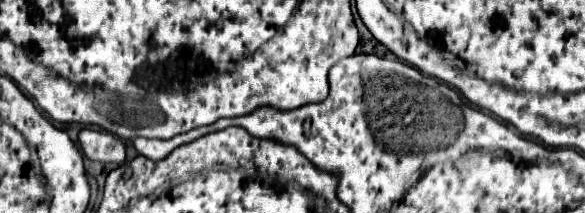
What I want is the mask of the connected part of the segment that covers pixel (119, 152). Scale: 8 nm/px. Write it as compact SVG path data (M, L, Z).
M82 129L80 131L80 147L84 155L92 161L100 163L118 163L126 161L126 147L122 139L112 133L98 131L98 129Z

